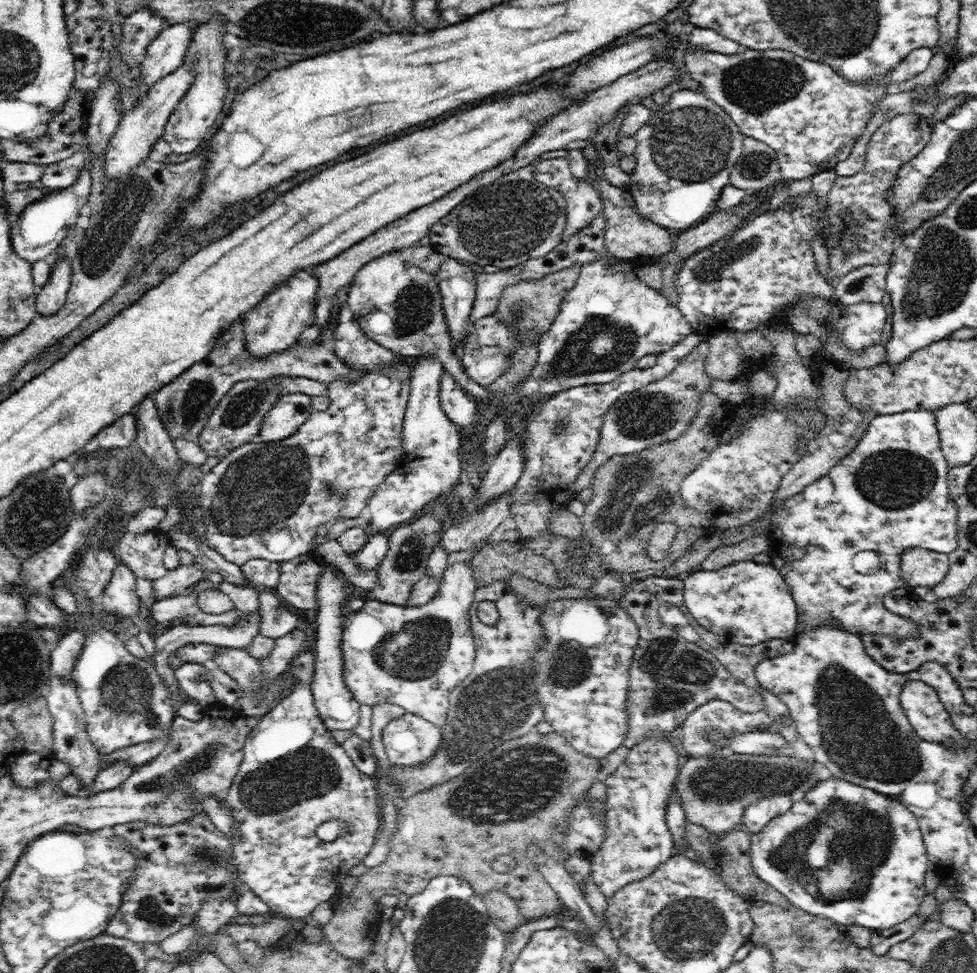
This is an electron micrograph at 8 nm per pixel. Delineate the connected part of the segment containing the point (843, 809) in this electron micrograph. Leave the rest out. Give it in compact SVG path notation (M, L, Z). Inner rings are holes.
M832 776L827 780L818 781L818 784L810 792L806 792L802 799L793 801L793 805L786 814L776 816L760 832L753 833L750 839L749 853L754 873L766 884L781 892L791 902L792 906L801 908L810 914L830 919L837 923L839 927L852 924L859 927L865 926L871 930L889 929L895 924L908 920L912 915L916 915L920 903L924 900L924 896L926 896L924 875L928 870L929 861L923 840L924 837L922 836L916 815L910 812L900 801L892 800L871 788L864 788L863 786Z

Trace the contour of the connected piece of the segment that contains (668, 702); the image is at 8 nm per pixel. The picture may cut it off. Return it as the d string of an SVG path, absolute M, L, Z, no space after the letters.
M660 573L634 577L619 600L620 607L630 615L638 627L638 648L636 648L629 669L626 714L628 734L623 740L626 748L632 748L646 736L666 736L682 726L691 712L710 701L726 701L746 713L761 711L765 702L762 696L742 683L708 652L693 642L686 642L682 636L668 629L662 623L658 610L662 602L670 602L689 620L701 639L711 648L722 647L725 643L720 635L703 628L688 611L683 600L682 577L665 576Z

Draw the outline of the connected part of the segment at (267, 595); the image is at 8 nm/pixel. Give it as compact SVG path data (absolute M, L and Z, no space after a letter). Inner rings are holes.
M261 588L258 597L260 610L260 635L268 638L280 638L293 632L297 628L296 614L292 614L282 599L273 590Z

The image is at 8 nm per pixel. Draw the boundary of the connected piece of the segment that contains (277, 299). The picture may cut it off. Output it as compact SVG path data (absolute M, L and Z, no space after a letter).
M300 269L289 276L289 279L271 288L244 318L244 339L248 353L262 358L290 348L303 330L315 324L315 298L318 287L318 279Z

